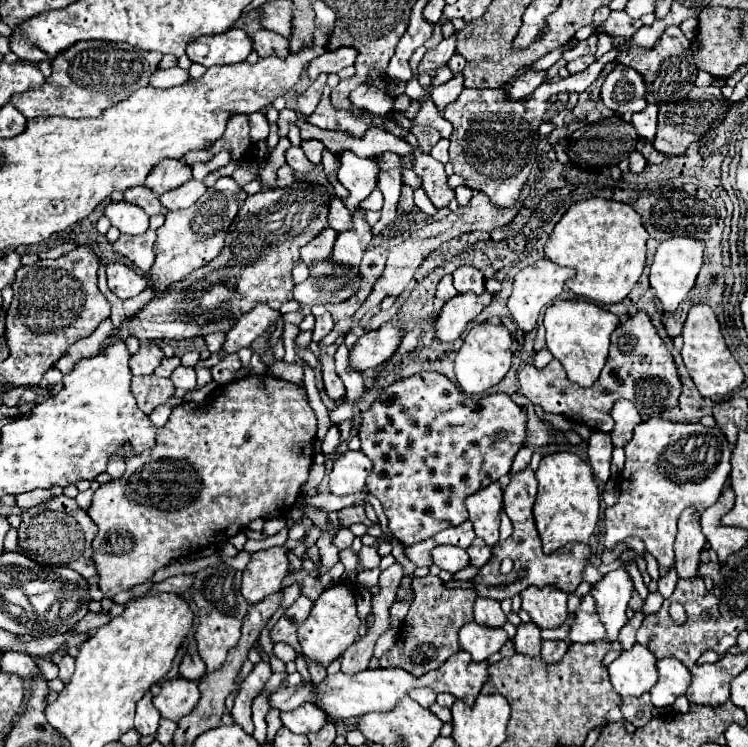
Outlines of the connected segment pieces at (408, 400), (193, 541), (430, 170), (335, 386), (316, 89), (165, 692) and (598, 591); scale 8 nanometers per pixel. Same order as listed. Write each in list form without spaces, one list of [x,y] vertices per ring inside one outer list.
[[[420,372],[396,380],[378,394],[372,406],[362,412],[358,438],[362,444],[360,450],[372,460],[366,490],[384,506],[390,532],[402,542],[402,546],[412,546],[436,536],[444,528],[466,522],[466,496],[510,472],[512,460],[526,440],[526,414],[508,394],[488,394],[482,398],[464,396],[464,392],[460,392],[446,376],[438,372]]]
[[[244,376],[240,380],[234,380],[230,384],[216,388],[202,404],[182,402],[180,406],[176,406],[172,410],[166,426],[158,428],[156,446],[138,454],[138,456],[128,456],[124,476],[120,480],[114,480],[110,484],[100,486],[94,492],[94,500],[92,500],[88,514],[94,520],[94,524],[98,526],[98,534],[92,542],[92,548],[94,548],[94,562],[96,562],[98,578],[100,578],[98,584],[100,584],[100,590],[104,592],[104,596],[112,598],[118,592],[126,592],[126,590],[150,580],[158,568],[162,568],[162,566],[166,566],[166,564],[170,564],[182,556],[192,556],[194,552],[198,552],[200,548],[204,548],[208,544],[226,542],[228,538],[232,538],[234,534],[244,530],[256,518],[270,520],[270,518],[286,516],[290,512],[290,508],[294,506],[298,494],[300,494],[300,486],[308,478],[308,468],[312,466],[312,456],[314,456],[312,454],[314,440],[316,440],[316,416],[314,416],[314,410],[310,408],[308,400],[306,400],[304,388],[300,388],[292,382],[280,380],[280,378],[272,378],[272,376]]]
[[[416,150],[414,172],[424,180],[422,188],[428,194],[430,202],[440,210],[446,208],[454,200],[454,190],[448,186],[448,174],[444,172],[444,164],[434,160],[430,154],[422,154]]]
[[[320,354],[320,364],[322,364],[322,380],[324,380],[324,390],[328,398],[338,400],[346,394],[346,388],[340,380],[340,376],[334,372],[334,358],[328,354]]]
[[[326,74],[318,76],[318,78],[308,86],[308,90],[298,96],[298,98],[300,98],[300,100],[298,100],[298,112],[300,112],[304,118],[308,118],[308,116],[316,110],[324,86],[326,86]]]
[[[178,676],[162,684],[158,696],[154,696],[154,706],[158,708],[162,718],[178,722],[182,716],[194,710],[198,700],[200,700],[200,692],[196,682]]]
[[[618,568],[614,572],[608,572],[602,582],[594,586],[590,592],[596,600],[596,612],[606,628],[606,642],[616,642],[622,626],[628,622],[626,608],[628,600],[632,598],[632,578],[626,572],[626,568]]]

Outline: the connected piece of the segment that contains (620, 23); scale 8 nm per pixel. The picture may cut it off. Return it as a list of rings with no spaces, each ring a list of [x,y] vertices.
[[[610,12],[608,20],[598,28],[598,32],[608,32],[612,36],[634,36],[644,24],[640,20],[632,20],[626,12]]]

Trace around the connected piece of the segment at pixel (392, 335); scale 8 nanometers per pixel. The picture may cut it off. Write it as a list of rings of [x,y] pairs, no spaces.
[[[386,322],[378,330],[372,330],[358,338],[348,356],[348,368],[356,372],[376,370],[380,364],[390,360],[402,340],[400,328],[396,322]]]

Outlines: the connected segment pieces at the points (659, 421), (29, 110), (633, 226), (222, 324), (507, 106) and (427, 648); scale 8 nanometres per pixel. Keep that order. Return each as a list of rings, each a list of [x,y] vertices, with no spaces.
[[[656,416],[636,426],[632,440],[624,446],[624,452],[626,452],[626,466],[622,470],[624,482],[620,482],[620,498],[612,508],[606,508],[604,512],[604,546],[608,550],[614,550],[616,542],[628,536],[636,536],[646,544],[646,550],[658,560],[660,576],[664,576],[674,562],[672,544],[676,536],[678,516],[690,504],[694,504],[694,508],[702,512],[706,506],[718,500],[730,476],[732,448],[718,426],[706,428],[702,424],[680,424],[680,422],[670,422]]]
[[[86,40],[72,44],[52,60],[52,74],[40,88],[14,94],[10,102],[26,116],[68,116],[98,118],[106,108],[122,102],[134,90],[148,86],[150,74],[158,70],[160,52],[148,52],[130,44],[114,44],[104,40]]]
[[[590,198],[568,208],[554,226],[544,252],[554,264],[576,268],[576,276],[566,282],[574,294],[596,304],[616,304],[630,294],[644,270],[646,240],[648,232],[630,204]]]
[[[296,180],[292,186],[288,186],[286,190],[282,188],[274,188],[274,190],[266,190],[266,192],[260,192],[260,194],[254,194],[254,196],[248,196],[248,200],[244,202],[244,206],[238,210],[234,222],[230,224],[228,232],[226,232],[226,246],[224,250],[208,264],[208,266],[202,266],[198,270],[194,270],[190,276],[186,276],[184,280],[180,280],[178,284],[170,284],[170,288],[166,288],[166,292],[162,292],[162,296],[156,296],[152,298],[132,320],[124,320],[118,336],[114,338],[114,342],[118,340],[126,340],[130,334],[136,334],[136,338],[140,342],[148,342],[148,340],[188,340],[188,338],[194,338],[194,336],[206,336],[210,332],[228,332],[232,328],[232,322],[242,314],[242,312],[248,312],[250,308],[254,308],[256,304],[268,304],[272,310],[278,310],[284,302],[292,300],[292,288],[294,288],[294,282],[292,282],[292,264],[300,258],[300,248],[304,244],[308,244],[314,236],[318,236],[318,232],[322,232],[322,228],[326,228],[326,216],[328,216],[328,204],[330,204],[330,194],[326,190],[326,186],[320,186],[320,184],[308,184],[308,182],[300,182]]]
[[[612,48],[584,72],[557,82],[544,82],[531,95],[518,102],[506,100],[504,90],[464,88],[458,100],[448,104],[444,112],[444,118],[454,126],[450,136],[450,162],[454,164],[454,172],[464,176],[468,188],[486,192],[500,208],[514,204],[530,176],[532,164],[536,162],[536,148],[540,142],[538,126],[542,124],[549,98],[559,93],[584,92],[600,76],[602,68],[614,60],[616,54],[618,50]]]
[[[438,576],[414,578],[412,588],[416,596],[404,618],[402,632],[392,650],[388,650],[380,658],[380,668],[402,668],[418,678],[424,676],[428,670],[440,668],[452,654],[460,650],[458,630],[474,620],[472,606],[476,600],[476,592],[464,588],[446,588]]]

